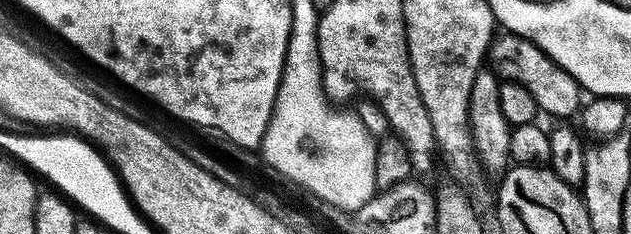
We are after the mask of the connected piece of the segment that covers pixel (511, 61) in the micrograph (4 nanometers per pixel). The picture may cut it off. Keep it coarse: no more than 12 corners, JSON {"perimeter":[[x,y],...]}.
{"perimeter":[[504,32],[489,50],[502,80],[529,87],[544,114],[571,119],[581,86],[528,37]]}

